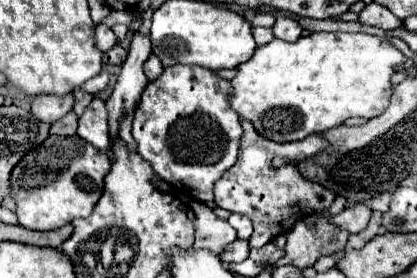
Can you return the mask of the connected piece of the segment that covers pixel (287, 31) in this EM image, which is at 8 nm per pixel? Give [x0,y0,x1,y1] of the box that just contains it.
[273,17,303,41]

